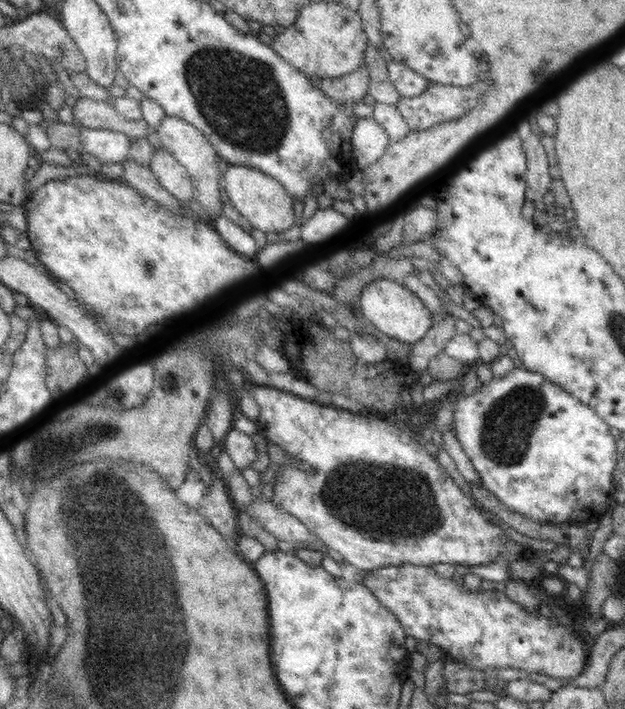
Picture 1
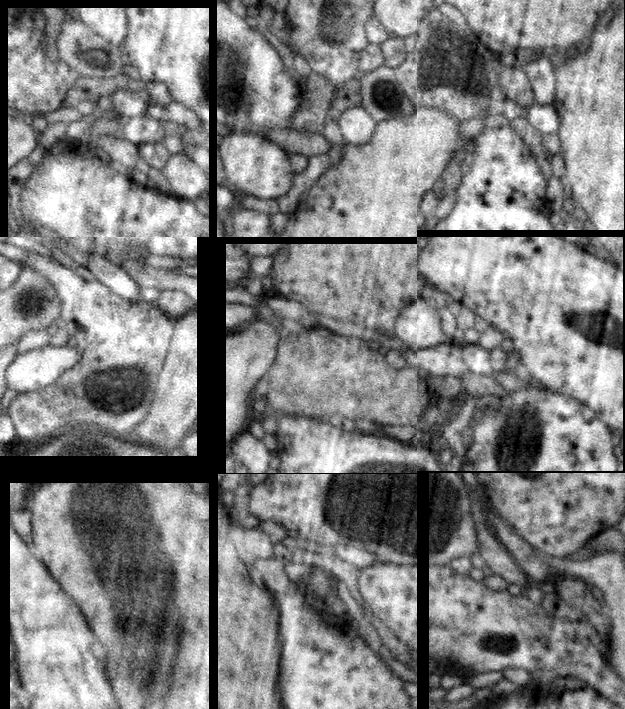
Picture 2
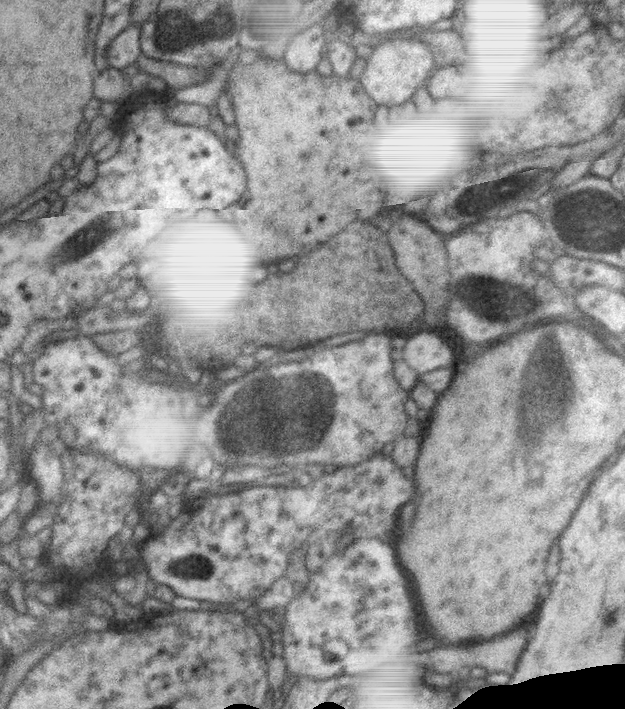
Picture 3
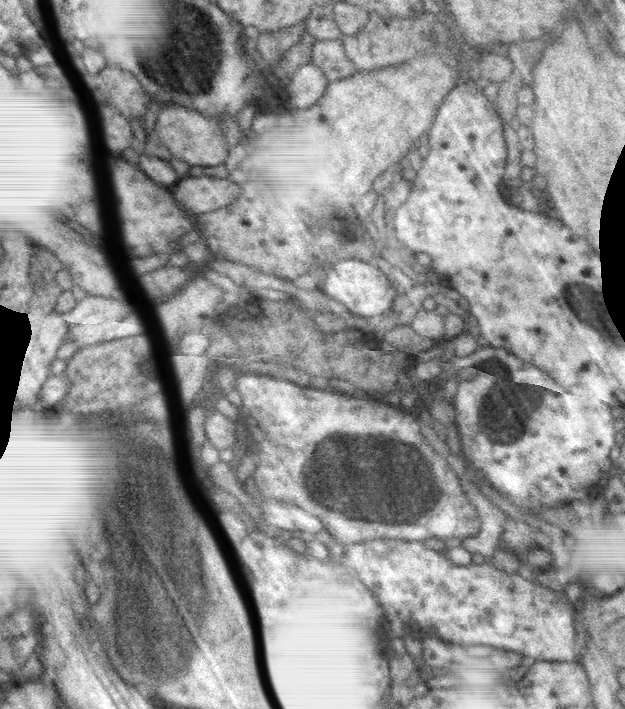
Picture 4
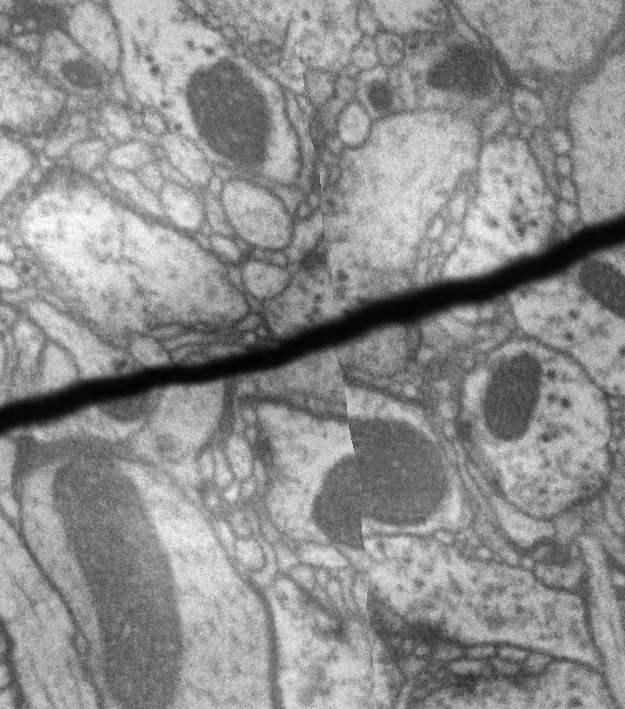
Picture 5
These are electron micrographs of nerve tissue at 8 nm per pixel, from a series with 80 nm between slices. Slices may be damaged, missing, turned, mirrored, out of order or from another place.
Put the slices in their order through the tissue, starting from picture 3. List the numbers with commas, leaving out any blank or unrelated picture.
3, 2, 5, 4, 1

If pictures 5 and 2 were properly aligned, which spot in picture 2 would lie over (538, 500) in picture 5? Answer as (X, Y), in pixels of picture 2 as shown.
(556, 533)

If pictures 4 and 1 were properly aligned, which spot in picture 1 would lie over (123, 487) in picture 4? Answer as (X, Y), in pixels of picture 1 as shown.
(92, 516)

